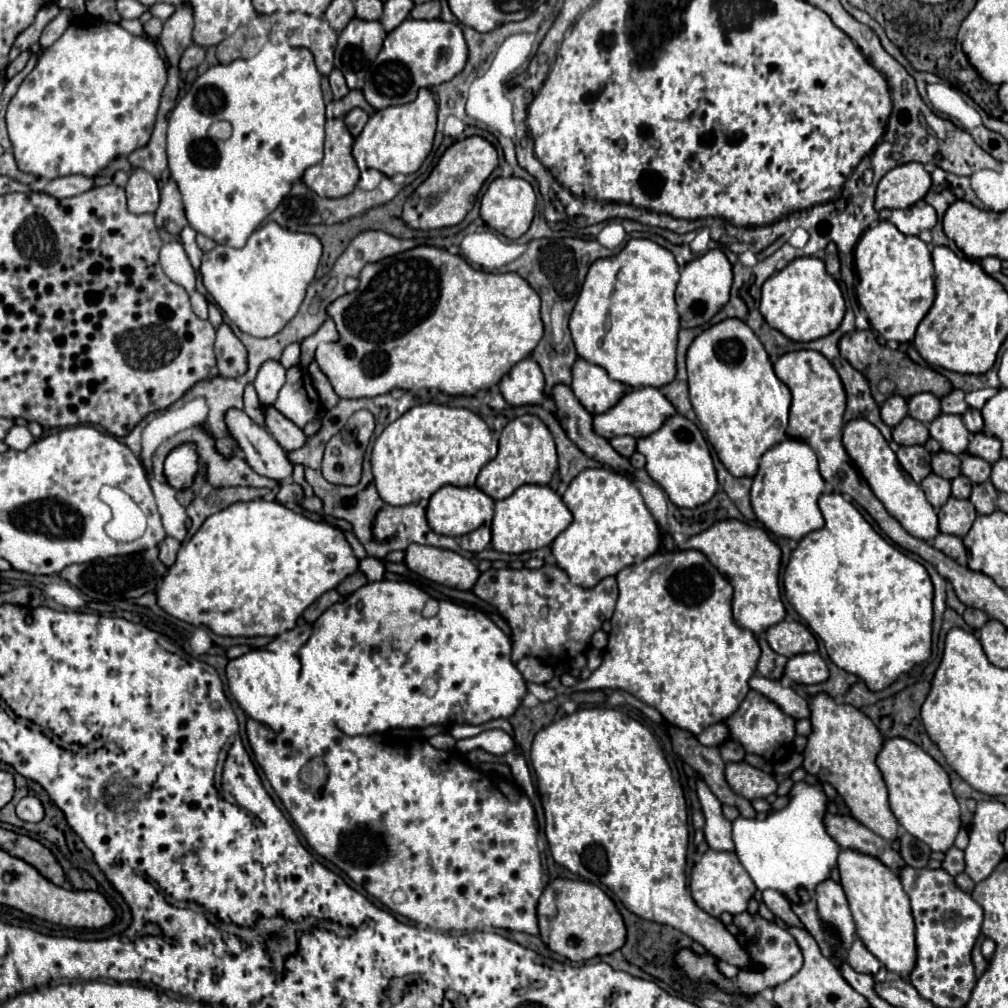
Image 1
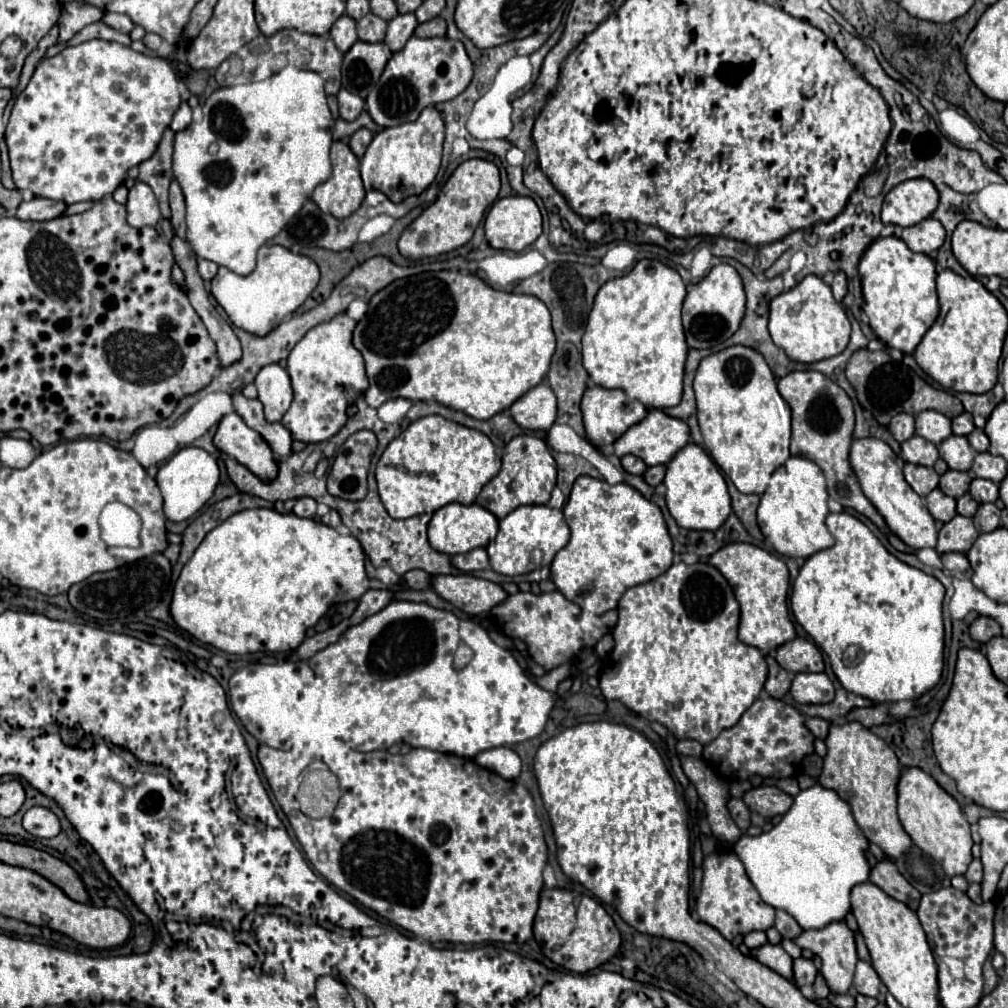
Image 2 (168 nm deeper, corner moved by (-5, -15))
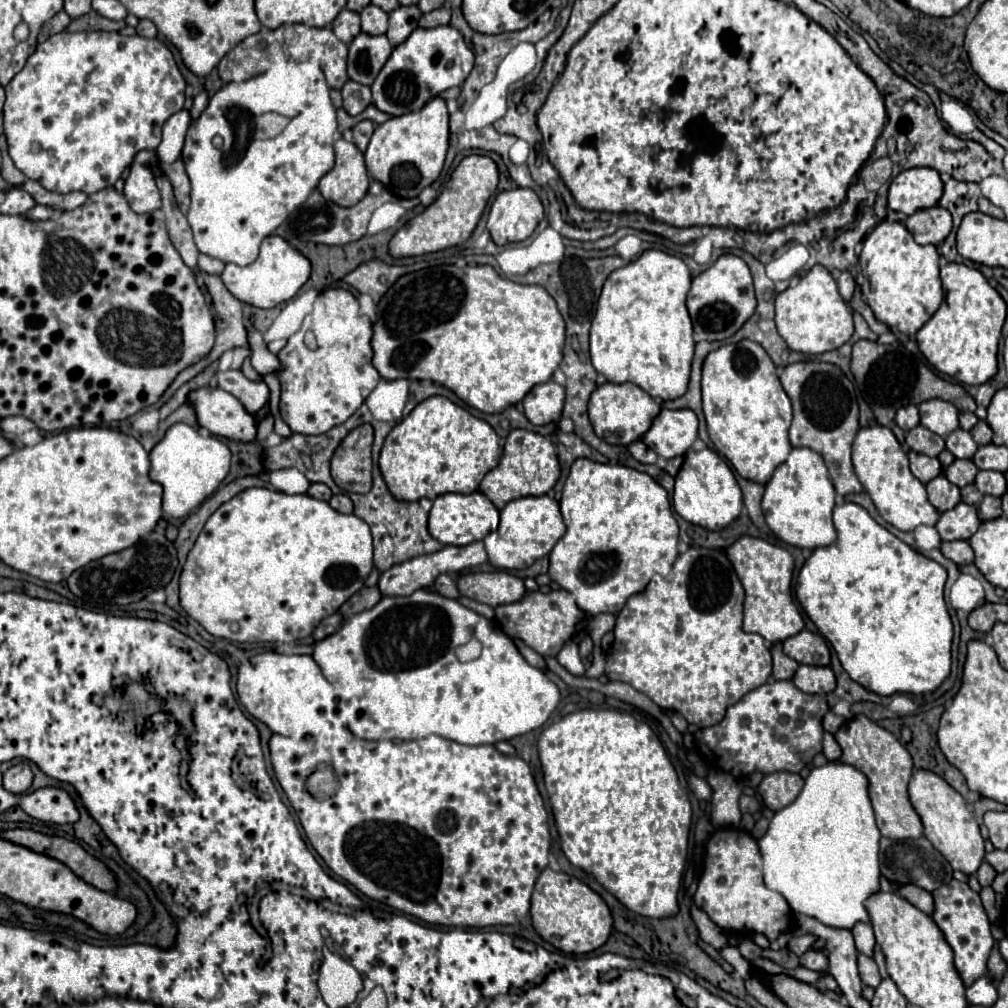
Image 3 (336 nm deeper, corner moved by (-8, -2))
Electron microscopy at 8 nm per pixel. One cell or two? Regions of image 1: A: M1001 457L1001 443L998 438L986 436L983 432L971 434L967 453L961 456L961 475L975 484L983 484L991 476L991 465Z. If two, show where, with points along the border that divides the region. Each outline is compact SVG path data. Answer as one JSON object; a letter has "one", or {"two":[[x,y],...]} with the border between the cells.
{"A":{"two":[[966,453],[977,455],[991,464]]}}

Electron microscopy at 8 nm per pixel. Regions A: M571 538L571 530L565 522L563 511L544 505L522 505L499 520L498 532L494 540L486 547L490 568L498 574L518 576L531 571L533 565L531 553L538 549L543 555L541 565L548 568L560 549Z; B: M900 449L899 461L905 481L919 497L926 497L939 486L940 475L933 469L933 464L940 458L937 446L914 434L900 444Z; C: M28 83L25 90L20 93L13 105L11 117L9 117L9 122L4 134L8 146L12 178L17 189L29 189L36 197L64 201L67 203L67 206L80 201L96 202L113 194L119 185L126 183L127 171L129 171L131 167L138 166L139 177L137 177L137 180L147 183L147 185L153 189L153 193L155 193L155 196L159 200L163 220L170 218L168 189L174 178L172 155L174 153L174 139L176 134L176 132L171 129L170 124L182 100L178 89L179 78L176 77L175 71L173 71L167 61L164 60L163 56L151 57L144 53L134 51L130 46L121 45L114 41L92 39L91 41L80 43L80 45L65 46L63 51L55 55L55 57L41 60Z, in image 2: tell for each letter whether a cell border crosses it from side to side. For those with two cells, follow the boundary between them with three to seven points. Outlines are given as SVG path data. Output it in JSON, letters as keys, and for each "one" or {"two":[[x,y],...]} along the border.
{"A":"one","B":{"two":[[902,463],[905,461],[932,467]]},"C":{"two":[[169,127],[160,136],[152,154],[137,165]]}}

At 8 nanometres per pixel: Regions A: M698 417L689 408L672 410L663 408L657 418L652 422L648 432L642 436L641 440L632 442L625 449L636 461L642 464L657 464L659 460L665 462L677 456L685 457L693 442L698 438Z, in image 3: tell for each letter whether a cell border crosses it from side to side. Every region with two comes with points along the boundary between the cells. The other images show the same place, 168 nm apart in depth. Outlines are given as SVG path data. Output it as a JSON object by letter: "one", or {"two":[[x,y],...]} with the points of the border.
{"A":{"two":[[641,441],[650,447],[660,459]]}}

